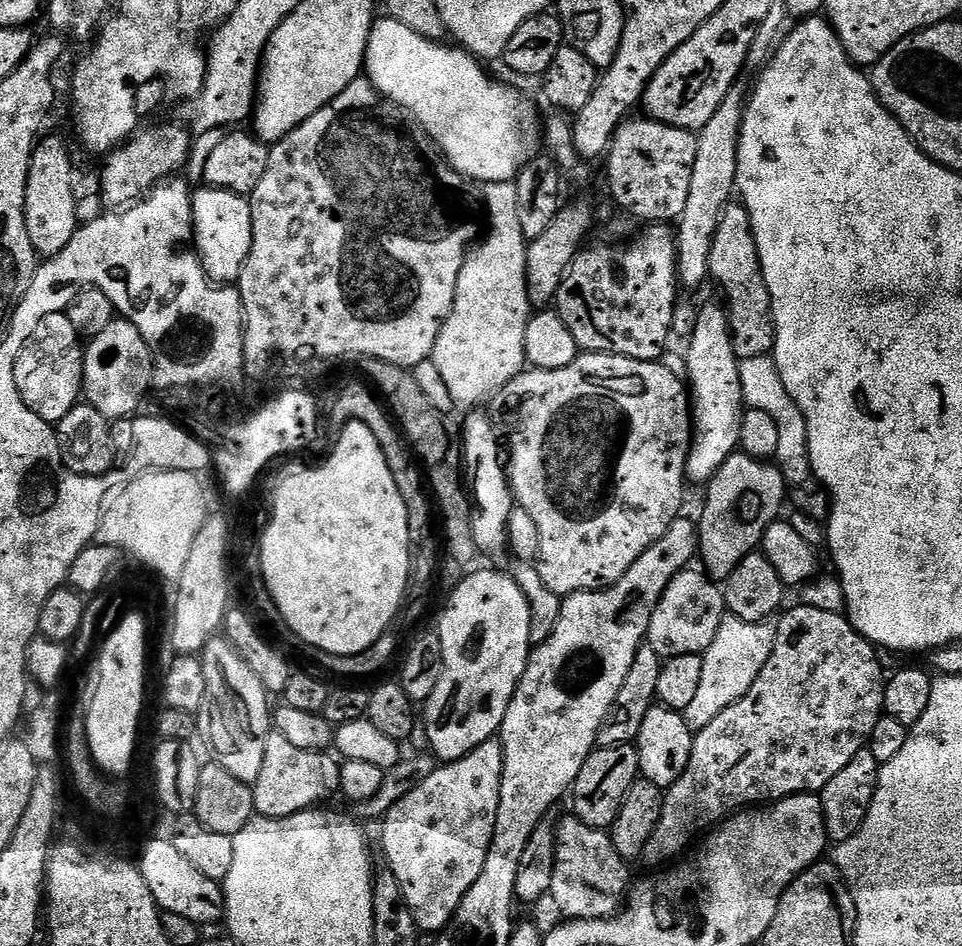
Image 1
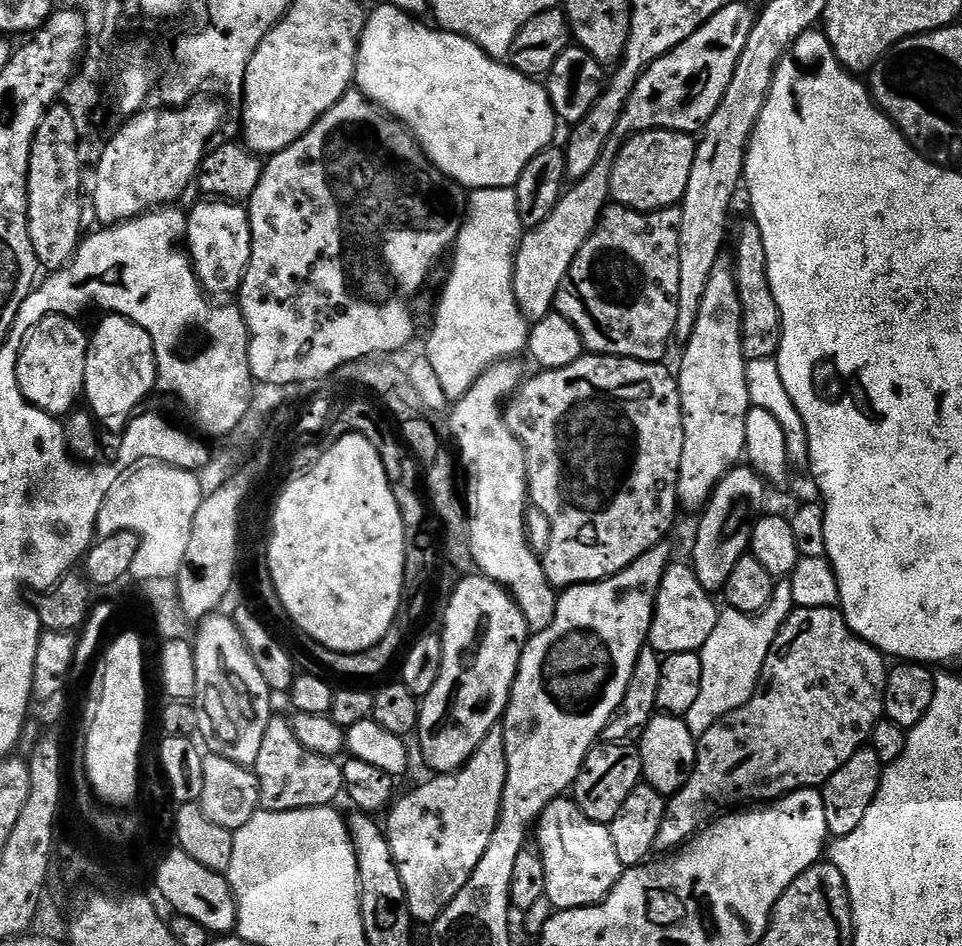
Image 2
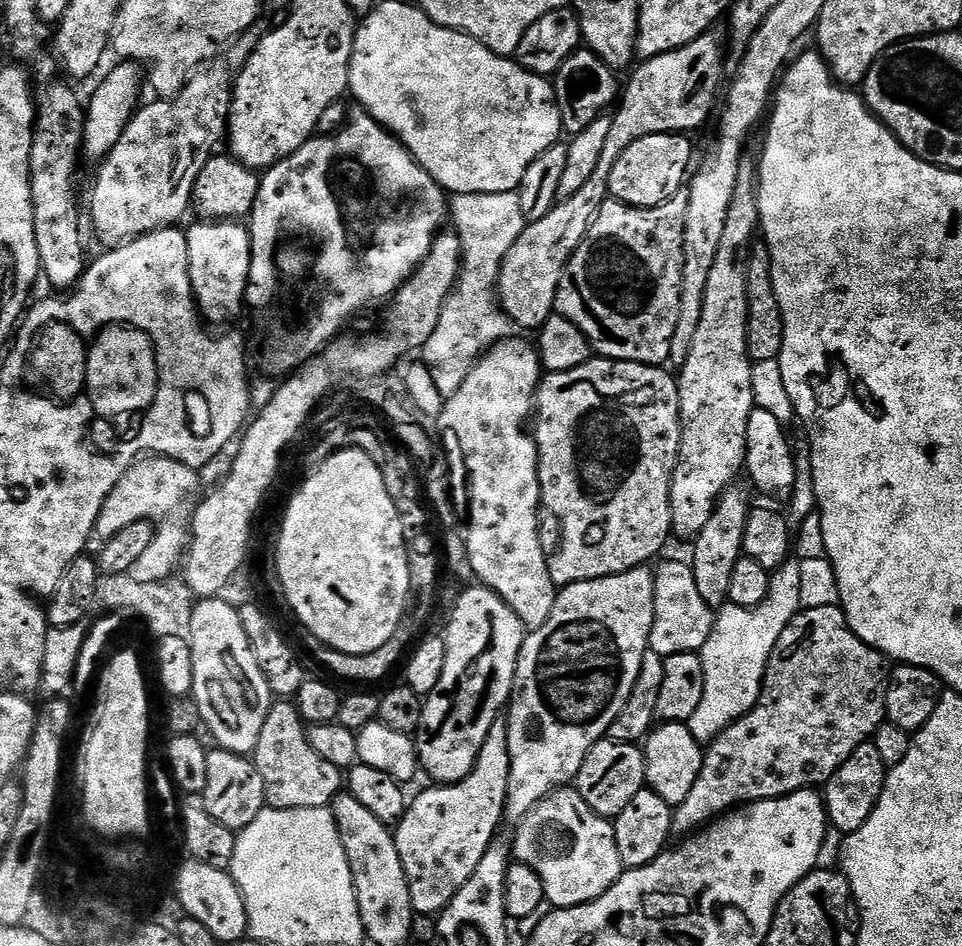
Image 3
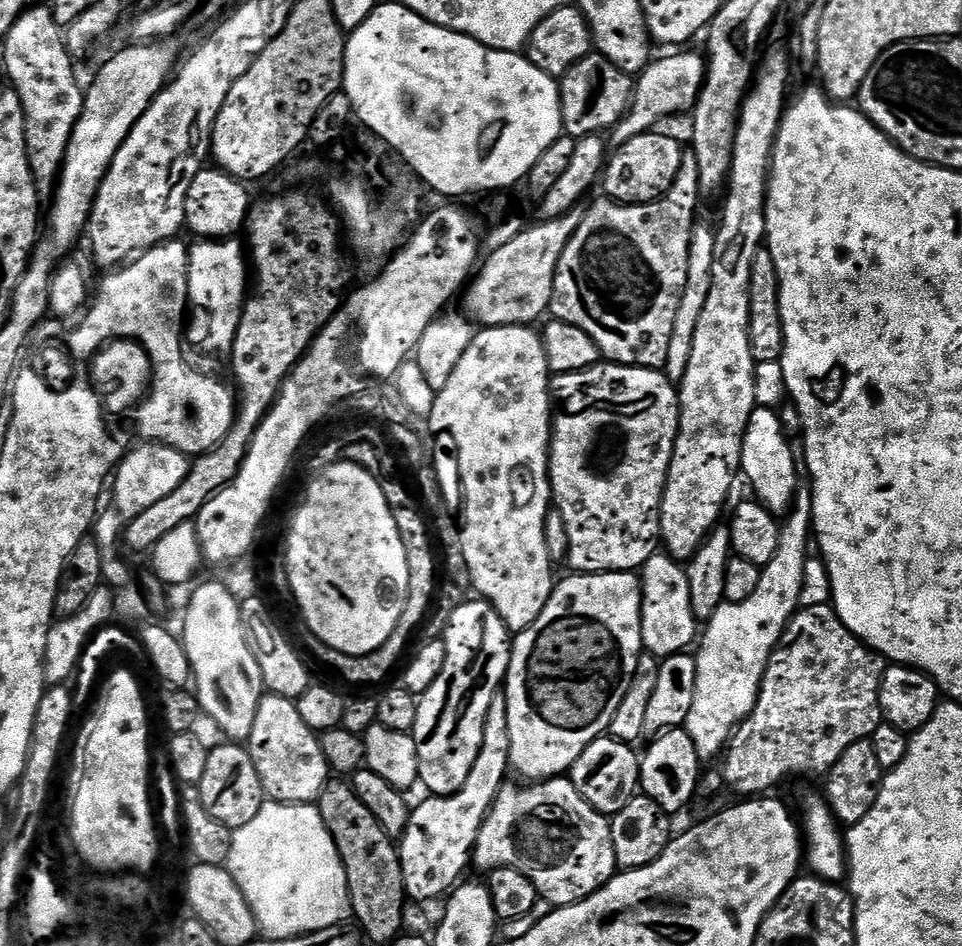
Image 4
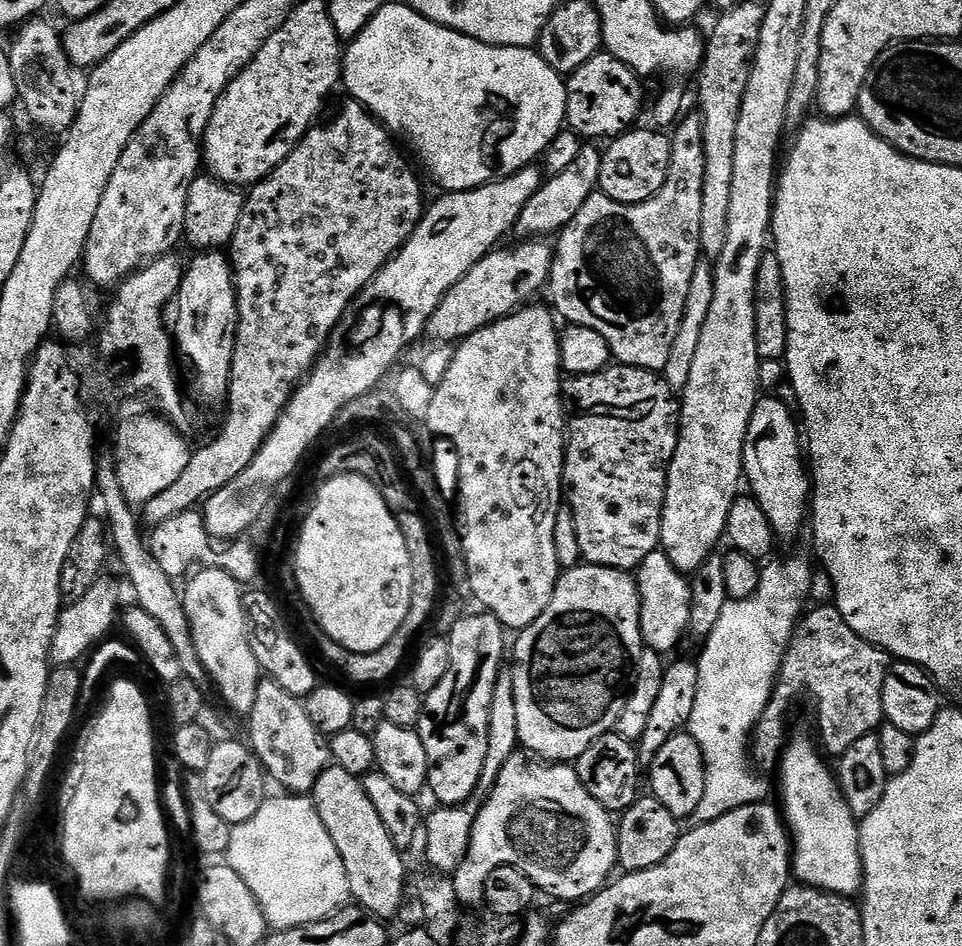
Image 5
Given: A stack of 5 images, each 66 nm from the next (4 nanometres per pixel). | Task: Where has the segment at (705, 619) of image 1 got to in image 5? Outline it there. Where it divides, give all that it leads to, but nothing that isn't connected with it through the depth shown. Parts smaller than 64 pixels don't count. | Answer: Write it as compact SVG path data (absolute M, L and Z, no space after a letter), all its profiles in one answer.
M657 550L635 569L634 579L640 592L640 625L645 645L661 654L674 651L690 632L692 585L689 577L670 562L663 550Z

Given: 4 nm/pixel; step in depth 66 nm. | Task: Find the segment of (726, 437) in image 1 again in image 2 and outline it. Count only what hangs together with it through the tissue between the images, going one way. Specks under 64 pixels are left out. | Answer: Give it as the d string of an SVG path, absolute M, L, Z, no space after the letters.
M721 254L710 270L710 282L706 282L706 294L702 294L702 306L696 315L694 330L683 345L684 357L678 368L680 401L684 415L684 445L682 446L682 466L678 474L678 504L693 514L699 513L718 482L745 459L744 451L746 418L751 405L747 392L747 363L742 354L740 338L739 300L737 298L736 274L733 259Z

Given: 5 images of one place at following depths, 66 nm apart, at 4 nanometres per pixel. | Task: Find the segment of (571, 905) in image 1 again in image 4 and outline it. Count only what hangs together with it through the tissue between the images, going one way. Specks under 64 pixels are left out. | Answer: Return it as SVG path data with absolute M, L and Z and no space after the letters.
M557 778L554 780L542 780L539 782L528 782L519 788L513 782L505 783L500 789L500 793L496 796L495 803L492 804L492 811L488 813L487 820L484 821L484 826L476 839L476 848L472 851L472 864L475 867L480 867L484 874L491 873L494 868L513 868L522 874L526 874L526 878L530 878L530 882L534 882L537 893L541 897L544 896L549 900L549 905L559 906L561 904L577 904L580 900L586 899L588 896L593 896L599 888L603 888L618 871L616 863L616 855L614 854L614 842L612 841L612 826L609 817L603 812L594 810L594 806L590 806L590 802L586 802L586 798L582 798L582 794L572 785L571 779Z

